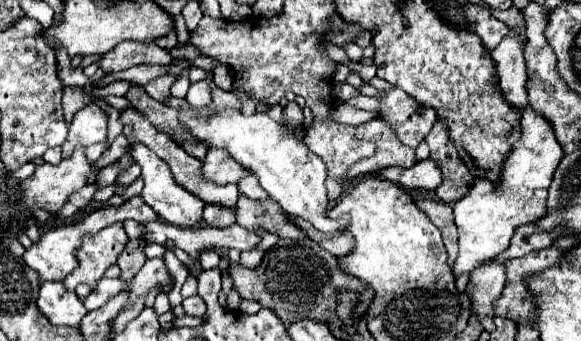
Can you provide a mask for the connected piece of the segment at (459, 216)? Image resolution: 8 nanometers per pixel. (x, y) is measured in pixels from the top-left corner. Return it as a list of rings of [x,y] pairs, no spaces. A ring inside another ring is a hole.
[[[532,108],[522,114],[522,138],[514,144],[510,156],[504,162],[500,184],[494,186],[490,180],[476,178],[468,194],[454,206],[454,222],[458,228],[458,258],[452,266],[454,276],[474,272],[478,266],[498,256],[510,246],[514,230],[522,224],[532,224],[546,214],[546,198],[552,182],[552,174],[560,164],[564,152],[556,144],[552,126],[542,120]]]

